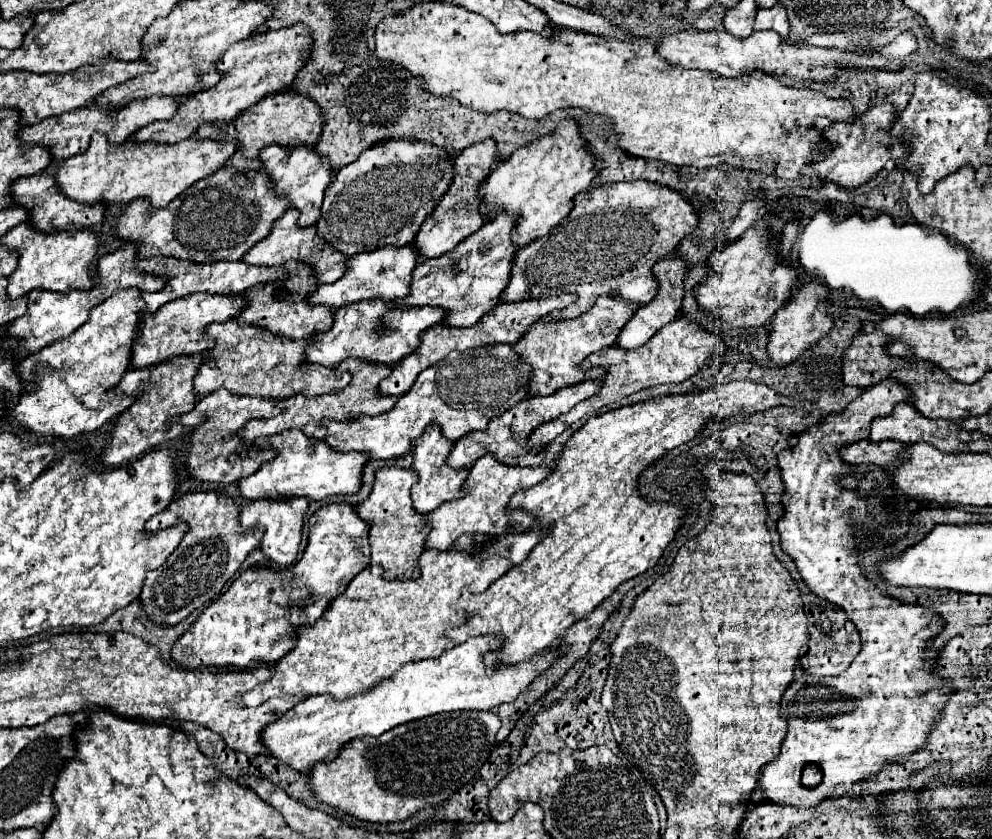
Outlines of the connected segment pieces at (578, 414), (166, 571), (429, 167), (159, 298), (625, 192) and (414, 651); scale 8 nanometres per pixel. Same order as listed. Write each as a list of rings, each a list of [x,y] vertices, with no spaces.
[[[679,317],[679,319],[671,321],[655,337],[651,337],[645,345],[641,345],[637,349],[623,349],[619,345],[601,349],[601,351],[589,355],[583,363],[585,369],[595,367],[595,365],[609,367],[605,379],[601,381],[601,393],[595,397],[589,397],[587,401],[577,403],[569,413],[557,417],[555,421],[543,423],[539,429],[535,429],[535,433],[531,433],[531,441],[527,441],[527,445],[529,445],[529,449],[541,449],[541,447],[549,445],[557,435],[561,435],[571,423],[579,421],[583,415],[597,411],[605,405],[611,405],[635,391],[641,391],[641,389],[653,387],[653,385],[661,385],[661,383],[681,383],[681,381],[693,377],[695,373],[699,373],[703,367],[709,367],[713,355],[723,355],[725,351],[727,351],[727,347],[719,335],[709,333],[707,329],[701,329],[689,317]]]
[[[213,491],[181,495],[167,509],[149,519],[147,531],[167,529],[179,523],[179,519],[189,525],[187,535],[167,557],[167,561],[147,575],[145,587],[141,591],[143,609],[155,623],[177,625],[195,609],[211,603],[213,597],[221,593],[225,583],[237,575],[247,555],[259,547],[263,537],[263,529],[259,527],[243,531],[239,523],[239,507],[235,507],[235,501]]]
[[[391,139],[373,145],[355,163],[339,169],[335,181],[329,185],[315,241],[325,239],[349,257],[385,245],[409,245],[425,217],[435,211],[449,191],[455,177],[453,165],[455,157],[425,141]]]
[[[155,257],[155,259],[145,259],[145,273],[157,273],[157,275],[167,275],[167,287],[163,291],[157,293],[143,293],[143,299],[147,303],[145,311],[157,311],[159,307],[163,307],[169,301],[175,301],[179,297],[187,297],[195,291],[205,291],[205,293],[243,293],[245,289],[257,285],[257,283],[269,283],[269,281],[277,281],[285,275],[285,271],[281,267],[257,267],[257,265],[249,265],[245,261],[217,261],[217,263],[195,263],[195,261],[183,261],[183,259],[175,259],[175,257]]]
[[[653,181],[599,185],[599,195],[579,193],[575,211],[563,227],[551,229],[547,237],[531,241],[517,251],[511,281],[501,301],[539,299],[559,293],[579,295],[577,303],[543,317],[543,321],[577,317],[595,305],[601,295],[649,303],[659,291],[651,269],[697,227],[699,217],[695,211],[695,205],[683,193]]]
[[[539,525],[535,529],[525,531],[523,535],[491,537],[489,541],[483,543],[483,547],[477,549],[477,553],[463,553],[455,549],[451,551],[427,549],[419,561],[421,577],[417,581],[389,581],[383,577],[383,569],[379,565],[371,565],[363,569],[349,583],[347,591],[331,603],[331,607],[323,613],[317,625],[299,629],[297,647],[291,653],[287,653],[281,661],[277,661],[275,677],[263,685],[253,687],[249,693],[245,693],[243,705],[257,707],[271,697],[297,695],[297,693],[303,693],[307,697],[329,693],[337,699],[345,699],[349,695],[371,689],[383,679],[389,679],[399,667],[403,667],[409,661],[439,657],[451,643],[451,639],[445,637],[445,631],[459,627],[467,621],[467,611],[461,611],[455,607],[457,599],[461,597],[461,591],[463,589],[469,589],[471,593],[485,591],[495,579],[505,575],[507,569],[519,565],[549,531],[551,531],[551,525]]]

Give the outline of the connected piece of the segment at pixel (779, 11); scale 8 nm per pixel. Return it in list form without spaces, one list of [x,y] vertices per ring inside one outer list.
[[[777,3],[771,9],[759,9],[757,11],[755,31],[763,31],[763,29],[777,31],[783,39],[787,39],[787,35],[789,35],[789,19],[787,19],[787,11],[785,11],[783,5]]]

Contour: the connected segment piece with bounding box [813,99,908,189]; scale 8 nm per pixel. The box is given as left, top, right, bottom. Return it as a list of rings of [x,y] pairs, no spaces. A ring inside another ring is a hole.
[[[875,99],[869,103],[869,109],[863,113],[863,119],[857,117],[853,123],[831,123],[823,129],[821,137],[833,145],[823,161],[813,163],[817,177],[823,183],[833,183],[843,189],[857,189],[869,179],[873,179],[889,159],[901,160],[908,155],[905,142],[899,137],[891,137],[889,129],[895,119],[895,107],[889,101]]]

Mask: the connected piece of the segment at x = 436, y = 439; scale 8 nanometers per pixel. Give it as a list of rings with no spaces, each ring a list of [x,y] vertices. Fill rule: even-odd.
[[[437,423],[427,425],[427,429],[423,431],[423,437],[417,439],[415,449],[413,449],[413,467],[411,469],[417,471],[419,483],[413,485],[411,497],[413,497],[413,507],[419,513],[435,511],[443,503],[463,497],[463,485],[465,485],[467,477],[469,477],[469,469],[465,469],[465,467],[453,469],[453,467],[447,465],[447,457],[449,457],[451,449],[453,449],[453,443],[447,437],[443,437]]]

